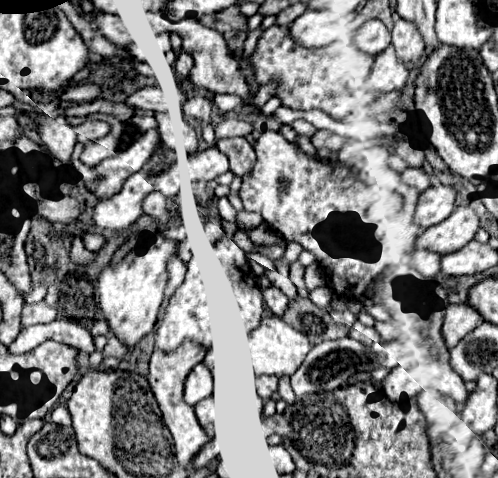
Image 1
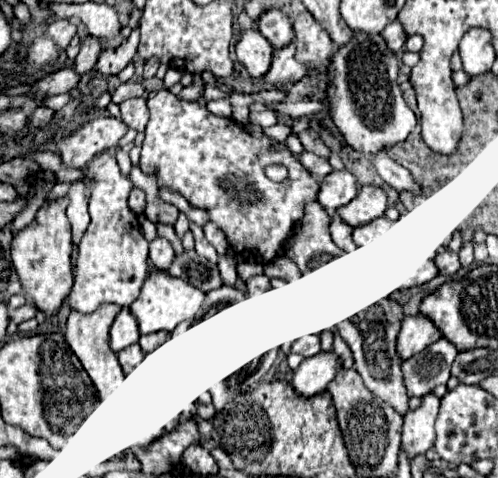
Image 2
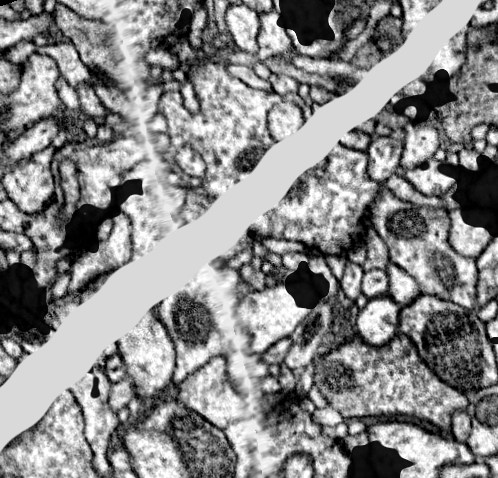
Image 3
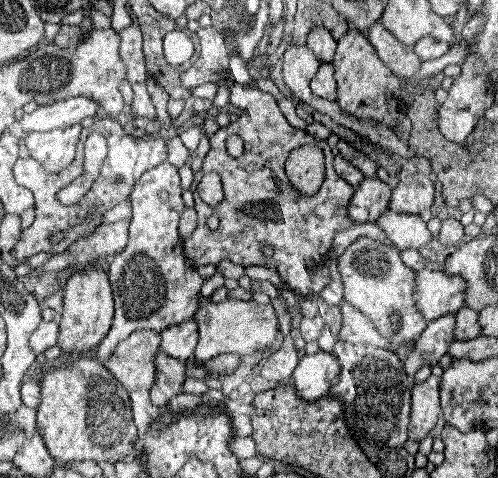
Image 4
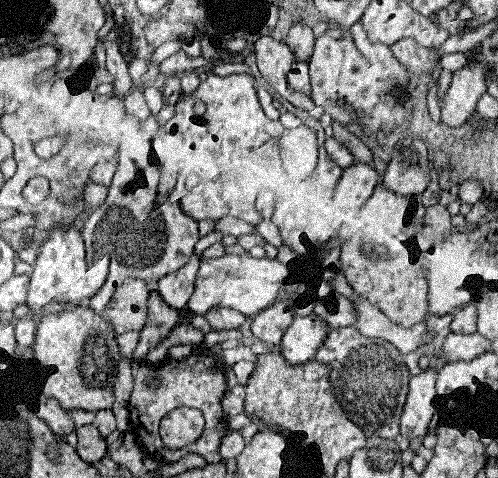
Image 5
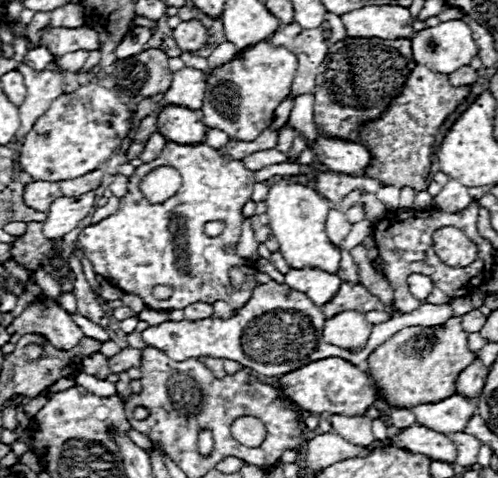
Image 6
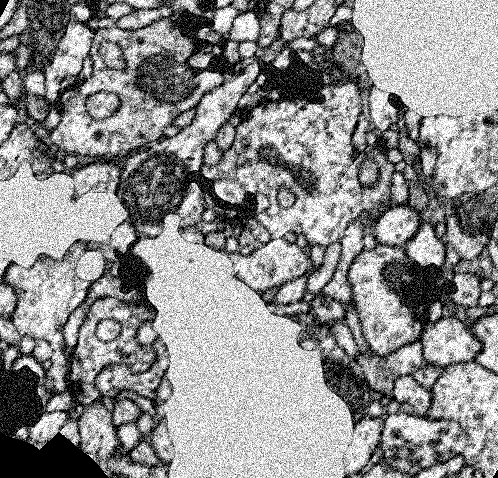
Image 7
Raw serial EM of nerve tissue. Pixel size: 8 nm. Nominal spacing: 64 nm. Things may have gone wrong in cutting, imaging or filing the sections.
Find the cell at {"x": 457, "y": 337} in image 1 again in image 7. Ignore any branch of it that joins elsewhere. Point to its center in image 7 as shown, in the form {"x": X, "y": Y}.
{"x": 447, "y": 343}

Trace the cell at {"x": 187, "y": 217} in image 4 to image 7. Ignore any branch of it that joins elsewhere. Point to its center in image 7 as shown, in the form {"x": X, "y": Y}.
{"x": 226, "y": 137}

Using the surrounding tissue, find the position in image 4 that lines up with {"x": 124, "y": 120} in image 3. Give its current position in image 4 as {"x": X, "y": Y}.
{"x": 163, "y": 123}

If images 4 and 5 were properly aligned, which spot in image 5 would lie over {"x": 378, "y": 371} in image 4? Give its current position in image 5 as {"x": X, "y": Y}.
{"x": 376, "y": 360}

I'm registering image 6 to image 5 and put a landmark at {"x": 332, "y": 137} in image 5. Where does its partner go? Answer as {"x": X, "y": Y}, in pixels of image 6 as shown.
{"x": 137, "y": 156}

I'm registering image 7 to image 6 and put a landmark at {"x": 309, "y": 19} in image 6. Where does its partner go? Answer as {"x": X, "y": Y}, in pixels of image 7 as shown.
{"x": 404, "y": 391}

